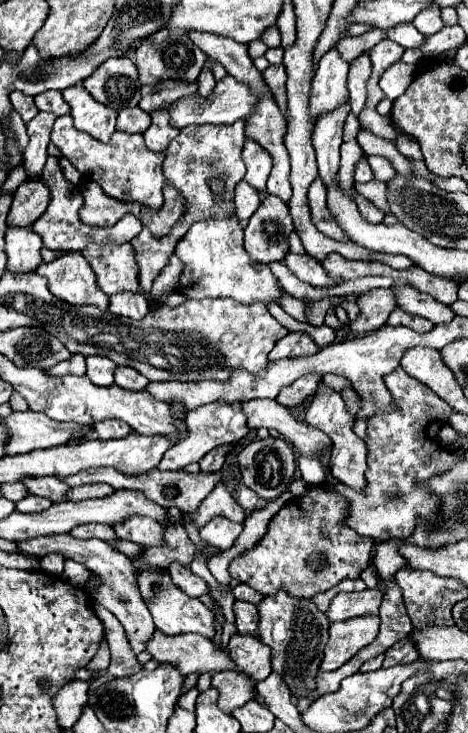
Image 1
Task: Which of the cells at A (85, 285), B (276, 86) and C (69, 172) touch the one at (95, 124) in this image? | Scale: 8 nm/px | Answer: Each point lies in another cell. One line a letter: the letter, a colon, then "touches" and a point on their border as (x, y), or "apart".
A: apart
B: apart
C: apart

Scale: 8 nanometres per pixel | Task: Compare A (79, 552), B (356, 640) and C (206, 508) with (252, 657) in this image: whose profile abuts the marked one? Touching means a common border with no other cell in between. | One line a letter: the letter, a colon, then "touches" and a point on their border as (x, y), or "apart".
A: apart
B: apart
C: apart

